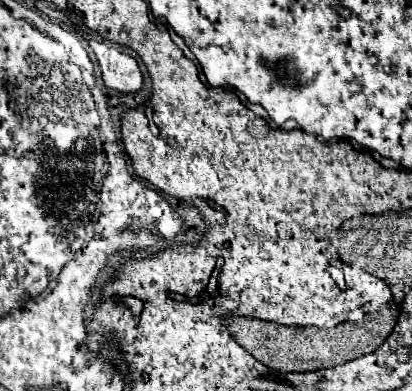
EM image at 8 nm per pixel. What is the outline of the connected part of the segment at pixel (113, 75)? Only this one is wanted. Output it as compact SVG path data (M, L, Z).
M91 39L89 45L97 55L101 75L107 87L117 89L121 93L135 93L141 89L143 75L139 71L137 61L131 55L121 53L115 47L109 47L95 39Z

